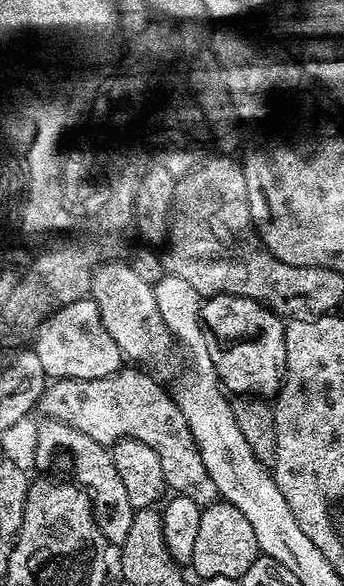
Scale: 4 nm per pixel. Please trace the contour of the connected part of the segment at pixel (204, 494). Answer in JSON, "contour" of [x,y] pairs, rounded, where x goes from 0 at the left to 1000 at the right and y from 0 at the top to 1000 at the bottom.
{"contour":[[[360,625],[305,645],[157,648],[125,666],[110,705],[134,715],[183,718],[302,761],[343,751],[395,751],[445,761],[456,782],[468,782],[468,802],[500,841],[561,850],[581,863],[628,858],[640,852],[637,838],[584,785],[584,768],[549,734],[549,720],[538,720],[538,706],[509,691],[506,674],[488,664],[483,669],[427,635],[436,633]]]}

